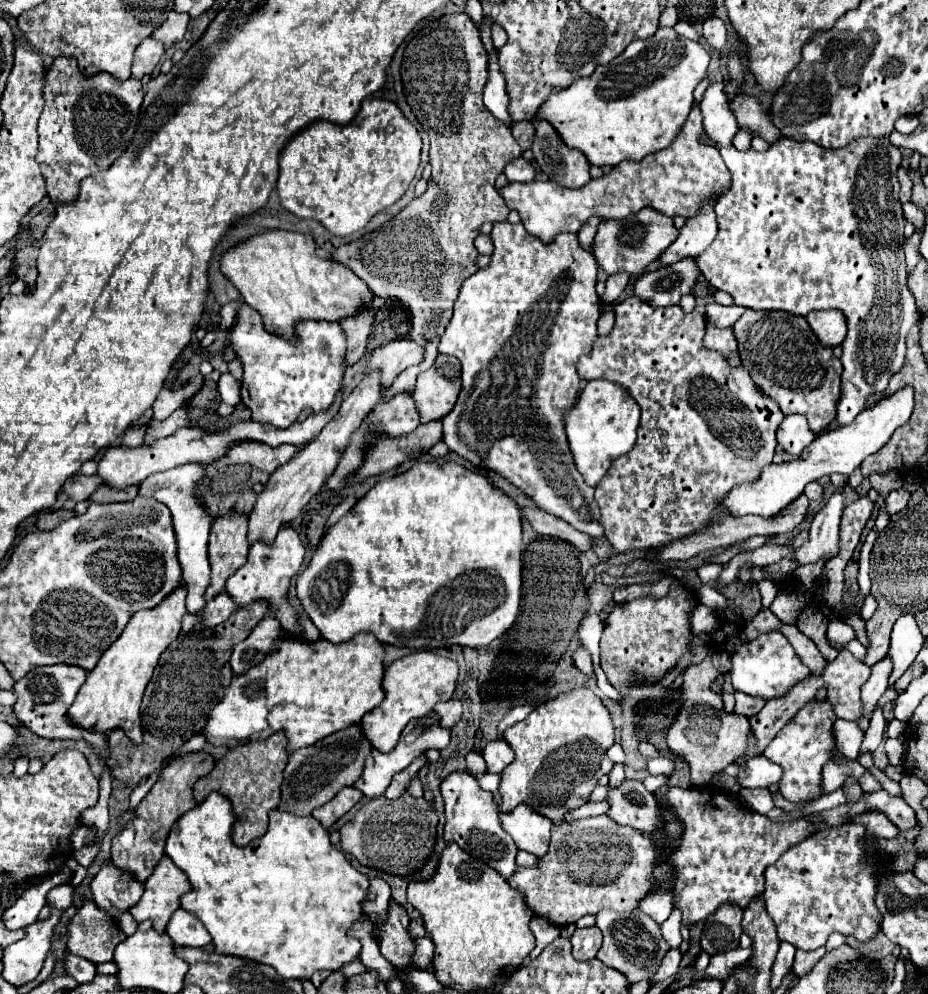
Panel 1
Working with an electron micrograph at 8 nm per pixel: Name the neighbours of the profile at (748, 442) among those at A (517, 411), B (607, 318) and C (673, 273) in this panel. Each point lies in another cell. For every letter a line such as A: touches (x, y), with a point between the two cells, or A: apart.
A: touches (582, 356)
B: touches (612, 326)
C: touches (653, 305)

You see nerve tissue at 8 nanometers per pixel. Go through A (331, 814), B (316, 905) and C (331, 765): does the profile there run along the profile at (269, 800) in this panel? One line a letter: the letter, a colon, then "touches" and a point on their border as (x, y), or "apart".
A: apart
B: touches (238, 818)
C: touches (283, 779)

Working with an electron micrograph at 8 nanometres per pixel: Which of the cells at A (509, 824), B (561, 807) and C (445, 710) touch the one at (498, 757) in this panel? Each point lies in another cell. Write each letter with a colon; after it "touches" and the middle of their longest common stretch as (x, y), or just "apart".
A: apart
B: touches (512, 751)
C: apart

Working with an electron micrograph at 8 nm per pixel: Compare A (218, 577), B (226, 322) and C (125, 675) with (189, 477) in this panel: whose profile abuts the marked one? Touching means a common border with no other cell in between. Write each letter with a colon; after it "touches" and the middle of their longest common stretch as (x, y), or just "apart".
A: touches (208, 562)
B: apart
C: touches (187, 594)

